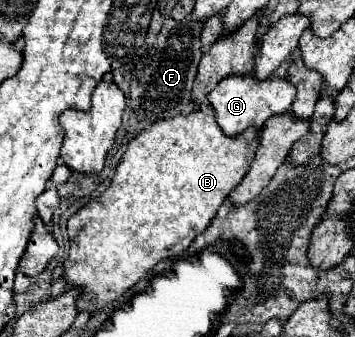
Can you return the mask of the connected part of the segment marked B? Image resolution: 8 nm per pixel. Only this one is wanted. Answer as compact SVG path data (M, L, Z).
M207 106L187 116L159 120L135 136L109 188L67 222L71 250L61 278L69 288L81 292L77 298L79 312L103 310L163 258L179 258L247 174L259 146L259 134L259 130L251 130L251 134L227 138Z

